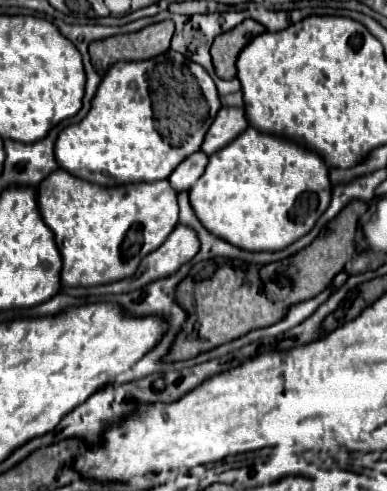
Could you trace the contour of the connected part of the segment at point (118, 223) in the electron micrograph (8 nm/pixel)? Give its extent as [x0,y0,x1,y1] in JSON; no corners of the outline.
[38,169,178,287]

